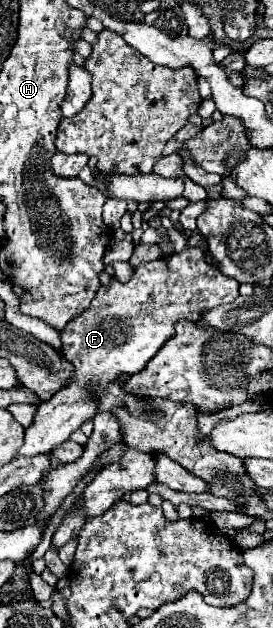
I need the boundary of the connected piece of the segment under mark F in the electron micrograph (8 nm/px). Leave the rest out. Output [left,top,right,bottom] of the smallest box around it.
[18,246,238,456]

